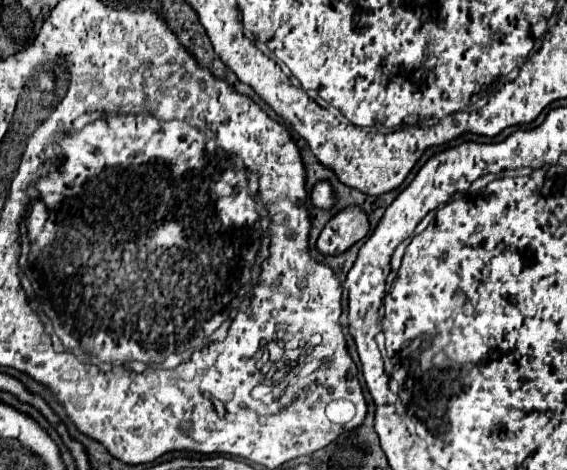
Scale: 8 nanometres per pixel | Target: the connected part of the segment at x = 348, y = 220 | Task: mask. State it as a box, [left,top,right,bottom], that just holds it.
[317,207,369,255]

